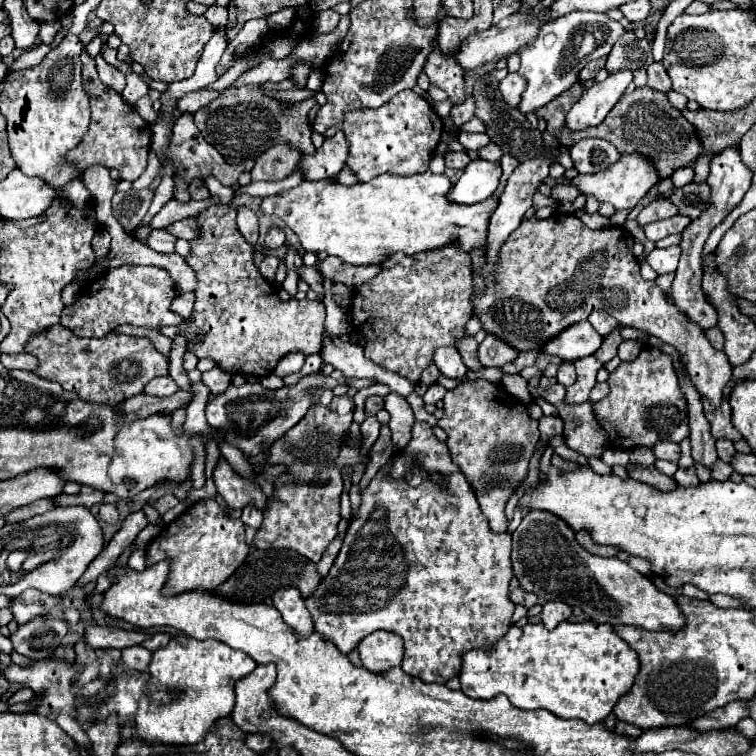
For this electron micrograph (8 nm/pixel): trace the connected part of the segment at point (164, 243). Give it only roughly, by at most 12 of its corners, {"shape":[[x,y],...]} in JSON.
{"shape":[[153,229],[147,245],[157,253],[173,253],[177,237]]}

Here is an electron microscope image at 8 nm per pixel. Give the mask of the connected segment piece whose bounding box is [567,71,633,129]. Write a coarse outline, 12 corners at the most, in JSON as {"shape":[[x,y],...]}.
{"shape":[[633,71],[589,87],[567,113],[567,127],[599,125],[619,101]]}

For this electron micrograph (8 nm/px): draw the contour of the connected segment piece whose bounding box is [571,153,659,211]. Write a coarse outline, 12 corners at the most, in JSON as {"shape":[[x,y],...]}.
{"shape":[[631,153],[571,185],[617,211],[631,211],[659,181],[645,157]]}

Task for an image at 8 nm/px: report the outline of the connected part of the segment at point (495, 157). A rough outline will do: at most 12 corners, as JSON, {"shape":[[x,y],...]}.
{"shape":[[489,143],[479,151],[479,157],[499,165],[501,149]]}

